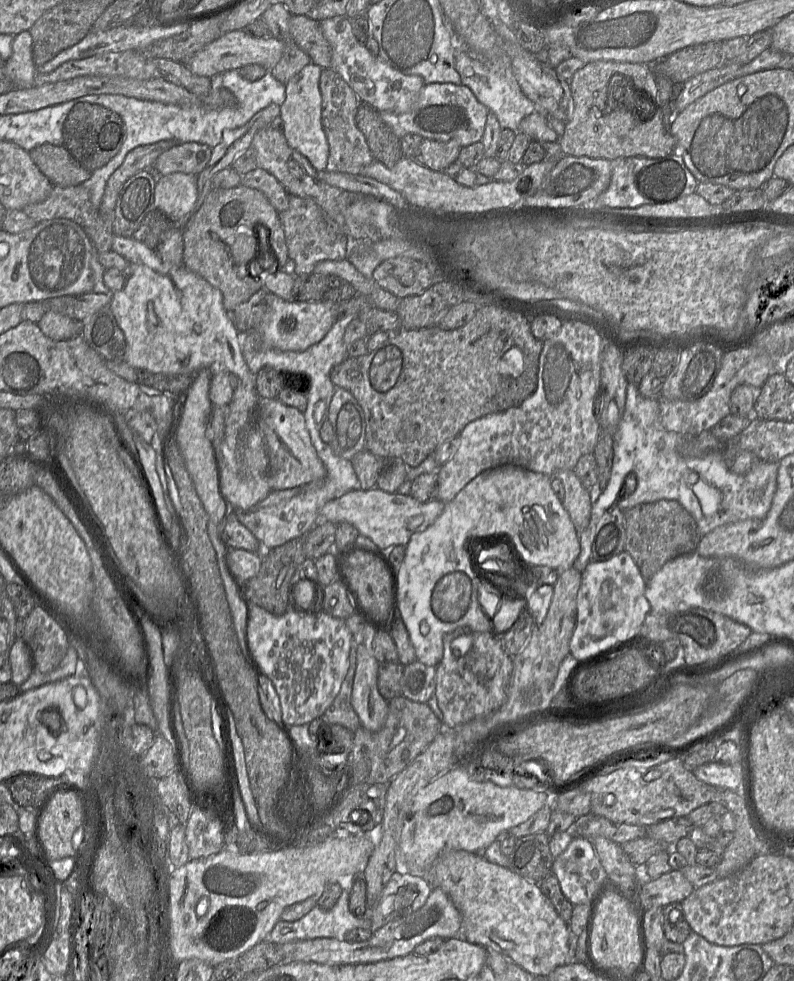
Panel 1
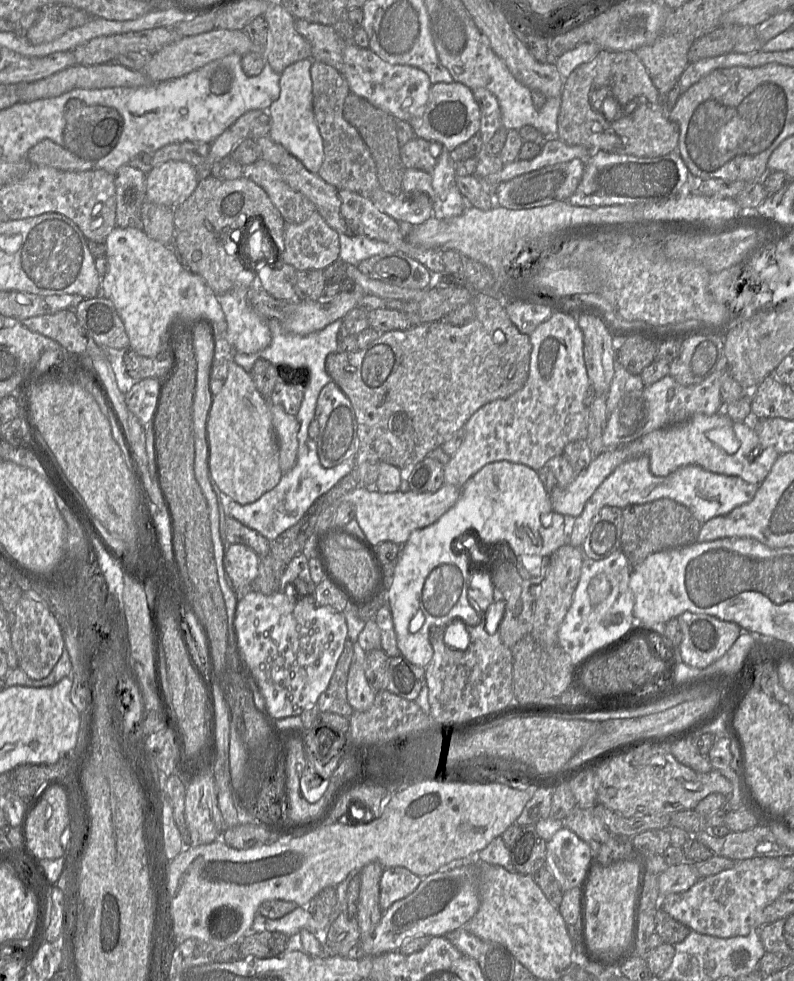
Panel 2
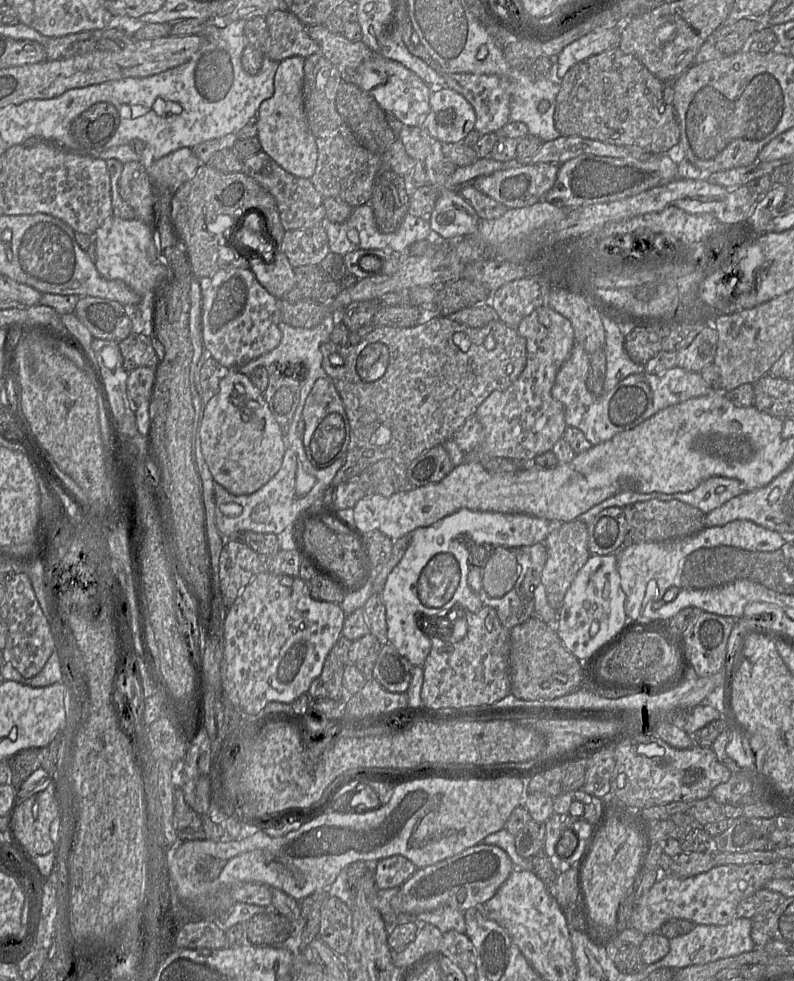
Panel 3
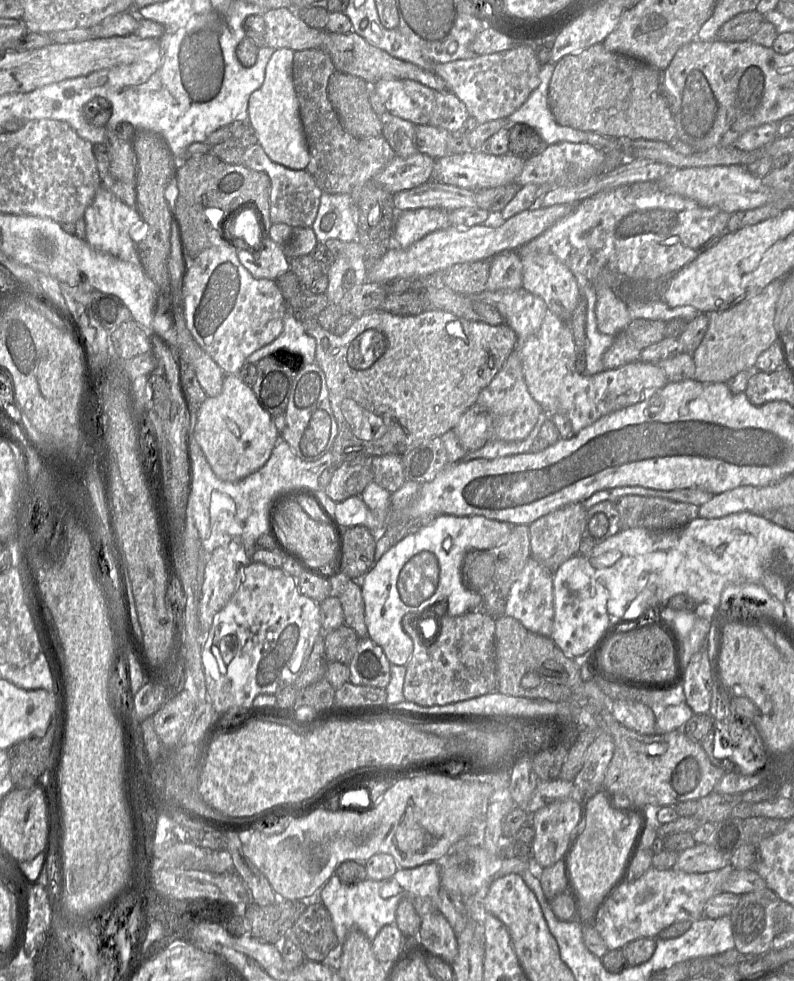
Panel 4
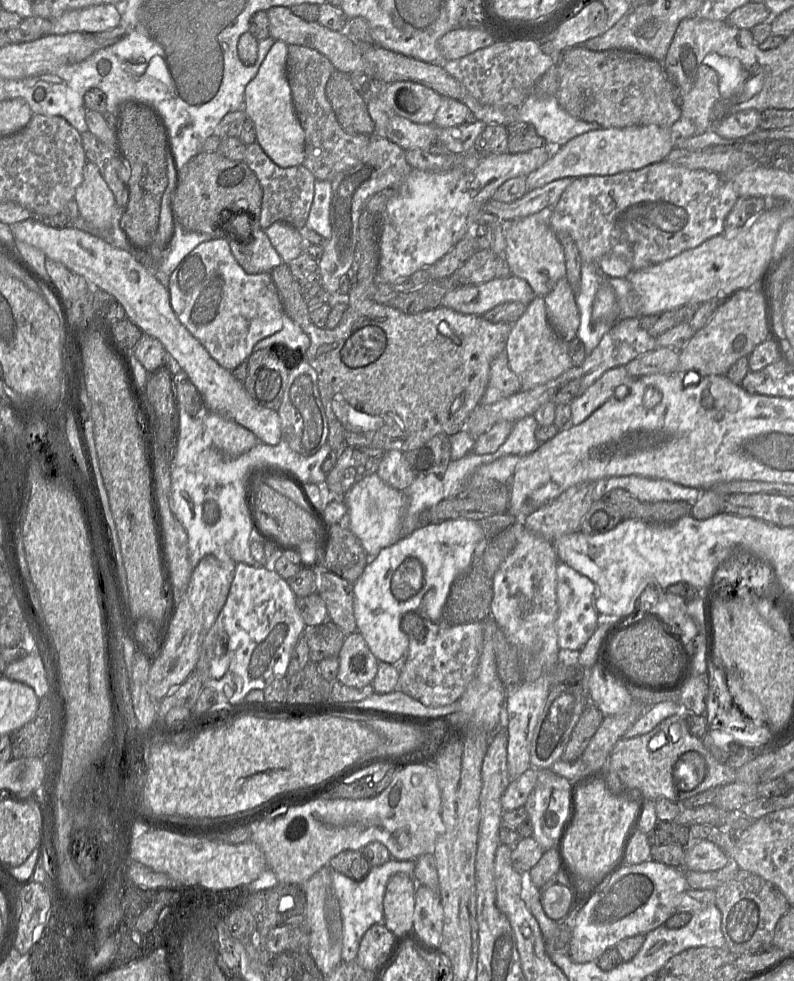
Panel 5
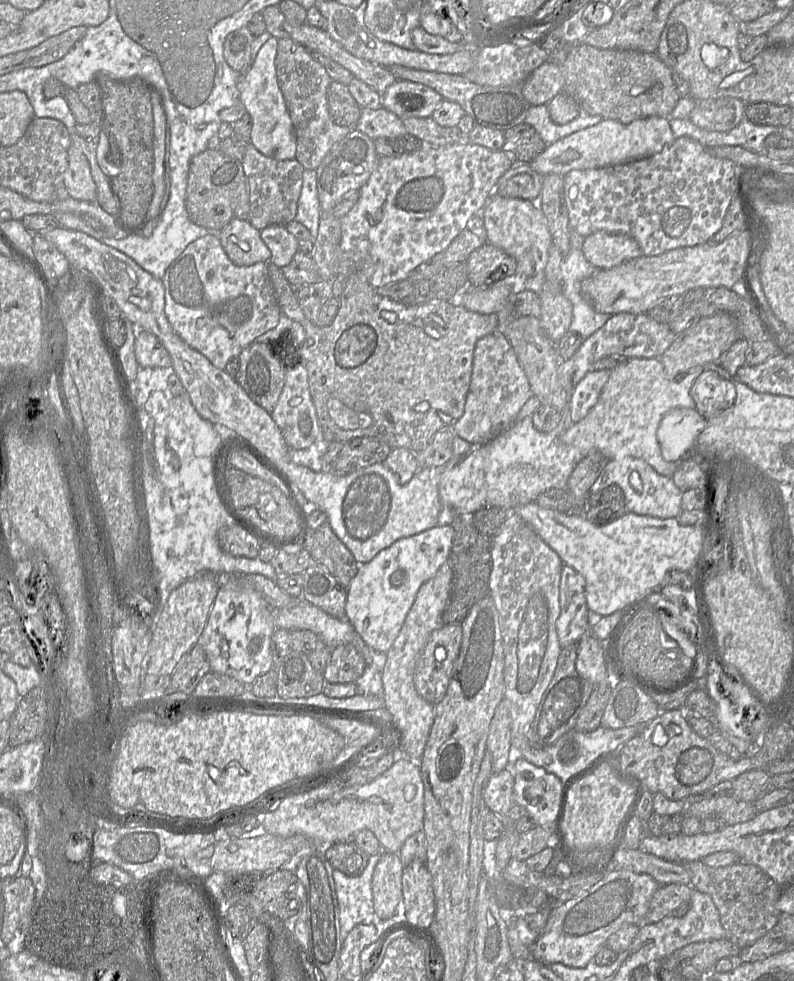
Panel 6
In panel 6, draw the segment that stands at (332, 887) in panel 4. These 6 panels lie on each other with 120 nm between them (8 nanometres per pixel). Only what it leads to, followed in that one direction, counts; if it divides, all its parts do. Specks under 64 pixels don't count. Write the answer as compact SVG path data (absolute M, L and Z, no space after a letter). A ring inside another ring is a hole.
M380 853L369 856L368 863L358 876L348 876L339 870L333 870L336 897L339 907L339 932L342 940L359 924L373 924L380 932L386 925L404 920L403 898L396 914L389 920L378 919L374 912L372 877Z

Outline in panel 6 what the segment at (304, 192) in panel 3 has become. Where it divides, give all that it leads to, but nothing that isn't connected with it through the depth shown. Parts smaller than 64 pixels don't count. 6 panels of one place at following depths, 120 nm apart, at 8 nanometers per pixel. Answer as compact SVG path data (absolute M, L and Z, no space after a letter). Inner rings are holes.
M249 143L246 146L242 166L248 180L250 201L248 221L252 226L261 231L271 225L286 225L295 220L305 170L301 163L295 158L276 160L266 157L253 144Z

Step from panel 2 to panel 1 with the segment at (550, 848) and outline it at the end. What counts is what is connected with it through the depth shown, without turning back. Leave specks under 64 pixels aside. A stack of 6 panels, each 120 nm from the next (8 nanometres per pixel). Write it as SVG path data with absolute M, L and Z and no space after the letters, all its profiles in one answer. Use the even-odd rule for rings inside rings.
M574 837L567 849L554 859L552 873L558 879L564 896L573 904L588 904L592 908L611 888L608 876L590 840Z

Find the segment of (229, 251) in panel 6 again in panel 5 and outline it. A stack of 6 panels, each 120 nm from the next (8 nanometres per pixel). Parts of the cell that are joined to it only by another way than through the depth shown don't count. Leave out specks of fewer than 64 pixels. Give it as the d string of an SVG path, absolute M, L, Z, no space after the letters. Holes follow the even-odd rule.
M251 222L250 235L252 240L248 243L240 241L246 237L244 232L233 234L236 239L229 240L233 256L246 273L270 273L272 269L283 264L259 222Z

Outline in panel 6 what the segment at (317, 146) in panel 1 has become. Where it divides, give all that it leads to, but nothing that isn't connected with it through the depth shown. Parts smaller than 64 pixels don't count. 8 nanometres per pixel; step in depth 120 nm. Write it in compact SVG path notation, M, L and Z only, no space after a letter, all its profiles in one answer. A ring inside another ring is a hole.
M271 36L261 47L245 76L241 77L239 100L252 119L250 143L266 157L276 160L291 160L296 155L296 135L278 84L275 67L277 47L278 39L274 36Z

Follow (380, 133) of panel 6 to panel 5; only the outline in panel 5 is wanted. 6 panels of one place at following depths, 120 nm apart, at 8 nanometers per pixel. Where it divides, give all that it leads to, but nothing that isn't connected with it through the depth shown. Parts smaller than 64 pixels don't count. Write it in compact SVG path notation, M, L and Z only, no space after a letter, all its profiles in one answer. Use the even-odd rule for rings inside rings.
M394 115L386 128L386 138L404 150L426 150L436 142L437 128L432 124L414 123Z

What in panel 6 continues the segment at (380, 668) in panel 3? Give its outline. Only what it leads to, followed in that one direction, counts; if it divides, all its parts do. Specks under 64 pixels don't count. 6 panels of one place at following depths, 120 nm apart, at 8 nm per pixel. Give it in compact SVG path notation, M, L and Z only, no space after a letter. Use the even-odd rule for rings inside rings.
M352 645L331 649L331 659L323 672L326 683L355 683L362 676L366 661Z

